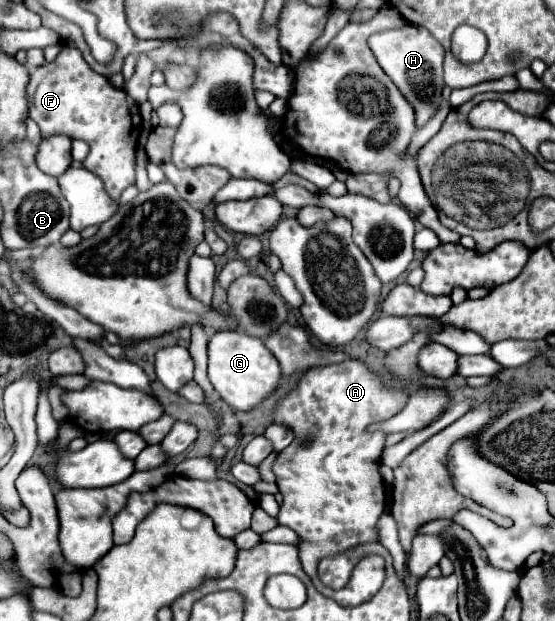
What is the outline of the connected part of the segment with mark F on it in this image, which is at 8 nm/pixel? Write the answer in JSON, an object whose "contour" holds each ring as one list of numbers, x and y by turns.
{"contour":[[65,45,63,51,57,55,55,61,45,63,31,71,31,81,29,81,29,117,39,125,41,135,67,135,71,139,81,139,89,143,91,151,89,157,83,161,83,165,101,177,105,191,113,201,119,201,121,193,135,183,135,149,137,149,137,139,143,127,141,115,139,115,139,105,125,95,123,89,115,89,103,75,95,73,83,59,81,51,75,47]]}

